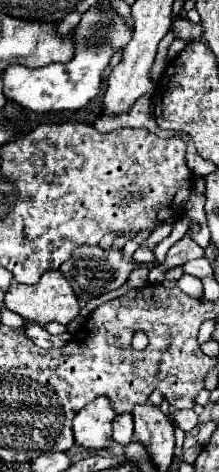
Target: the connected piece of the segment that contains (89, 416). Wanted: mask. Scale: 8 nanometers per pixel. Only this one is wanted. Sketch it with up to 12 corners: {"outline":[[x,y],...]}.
{"outline":[[105,397],[73,419],[75,445],[109,449],[115,411]]}

